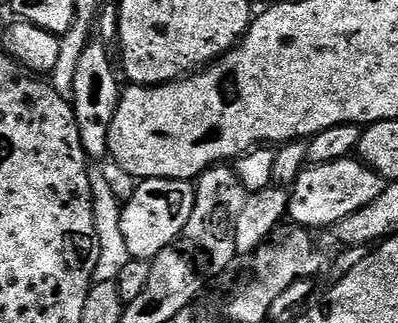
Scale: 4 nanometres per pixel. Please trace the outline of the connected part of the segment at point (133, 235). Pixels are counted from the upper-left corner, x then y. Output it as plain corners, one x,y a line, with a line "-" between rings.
149,177
136,186
134,195
123,202
120,218
126,247
134,259
151,262
163,249
175,243
180,232
190,223
196,202
196,186
192,181

